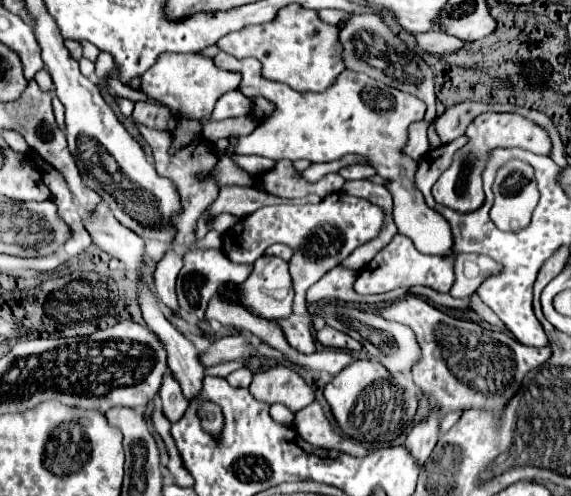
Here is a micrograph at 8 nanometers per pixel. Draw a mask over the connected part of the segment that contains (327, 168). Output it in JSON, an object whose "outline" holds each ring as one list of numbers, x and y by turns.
{"outline":[[343,157,343,159,331,161,331,163,311,163,305,171,301,171,301,177,307,179,309,183,313,183,313,181,319,181,323,175,327,175,327,173,337,173,341,167,351,165,351,163,363,163,363,165,367,165,367,163,365,163,363,159,359,159,359,157]]}

